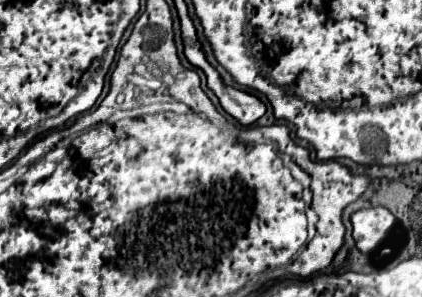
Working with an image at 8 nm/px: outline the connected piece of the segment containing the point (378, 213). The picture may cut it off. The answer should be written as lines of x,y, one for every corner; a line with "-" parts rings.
383,206
365,208
351,216
353,238
361,252
371,252
389,232
389,210

